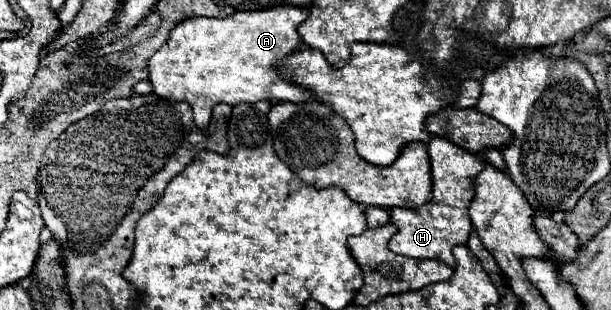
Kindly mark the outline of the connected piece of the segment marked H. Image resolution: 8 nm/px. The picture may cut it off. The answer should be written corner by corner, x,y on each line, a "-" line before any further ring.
432,138
432,142
428,144
428,152
434,178
434,198
416,210
392,208
392,224
398,226
398,232
392,236
390,250
418,260
444,260
448,266
454,268
456,260
452,256
452,248
464,246
472,232
468,208
474,198
474,178
486,166
486,158
476,158
476,154
460,150
446,138

